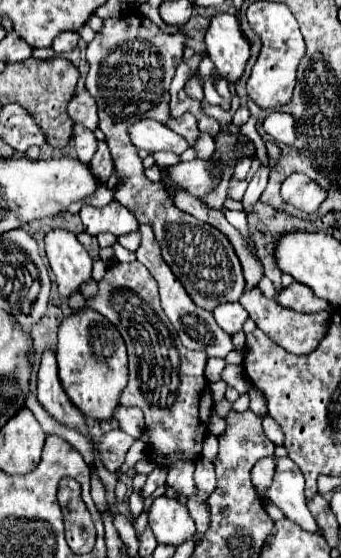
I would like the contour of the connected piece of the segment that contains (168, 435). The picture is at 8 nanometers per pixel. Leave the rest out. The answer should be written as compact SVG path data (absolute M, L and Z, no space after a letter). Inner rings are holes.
M114 260L98 284L98 294L88 298L86 306L116 324L126 342L130 374L128 384L120 394L120 404L136 406L144 412L148 440L146 458L162 468L170 468L178 460L196 462L214 410L210 384L204 374L208 356L180 344L176 332L172 332L172 324L168 324L168 318L160 308L156 280L152 280L148 268L138 260L130 264ZM168 332L174 338L174 346L168 346Z

